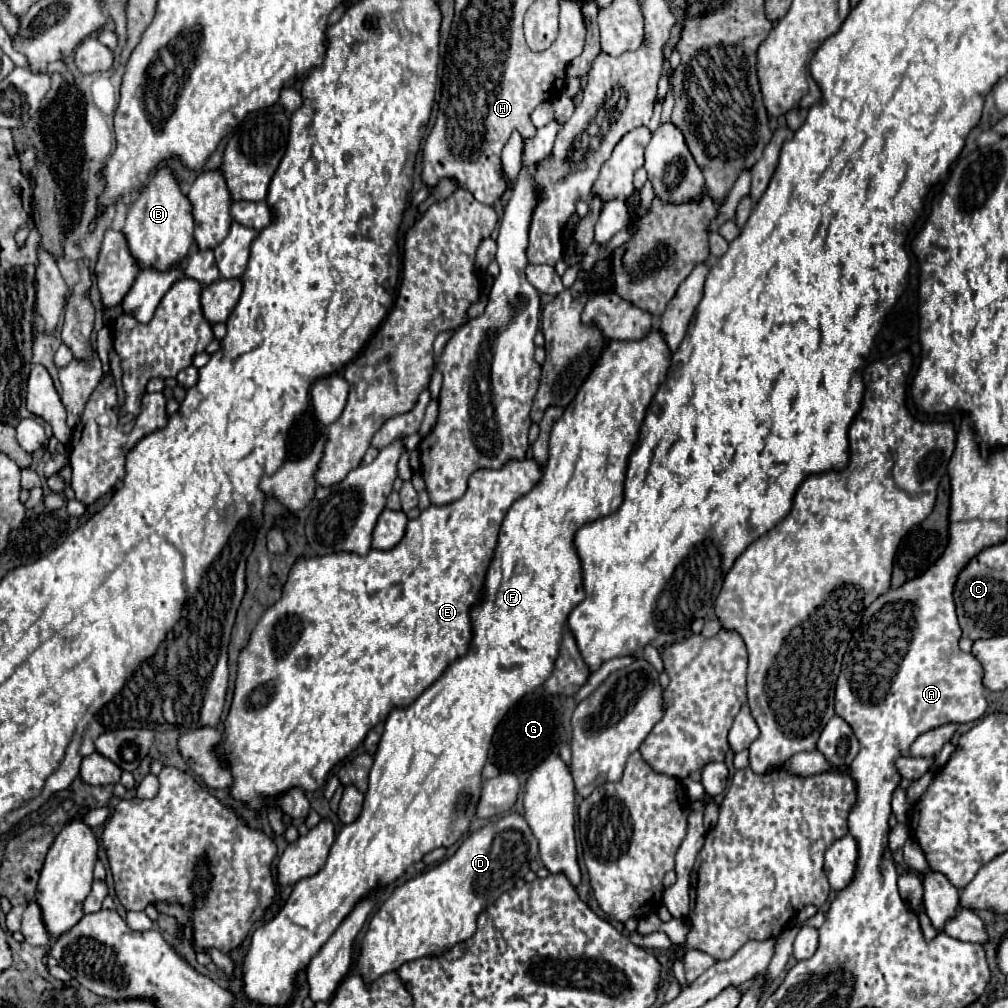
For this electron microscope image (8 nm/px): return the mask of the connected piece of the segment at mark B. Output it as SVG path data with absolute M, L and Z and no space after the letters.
M162 167L138 195L138 199L130 205L126 225L122 229L130 255L136 259L140 267L150 267L158 271L170 271L174 265L180 265L194 241L194 219L192 205L186 195L180 191L180 183L172 175L168 167Z

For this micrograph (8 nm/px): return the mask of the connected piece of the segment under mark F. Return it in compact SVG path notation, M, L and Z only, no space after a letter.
M656 329L640 341L610 341L604 357L600 357L572 405L568 405L552 427L550 455L542 479L528 495L520 497L504 517L498 547L486 573L482 599L470 609L472 645L468 647L468 653L452 661L440 679L436 679L414 703L398 707L388 715L370 769L360 817L352 825L342 827L326 865L314 877L298 881L284 909L270 923L256 929L250 939L250 949L242 967L244 993L248 999L264 1005L290 1003L296 991L298 973L308 967L310 959L362 897L396 881L406 867L420 861L426 853L436 847L450 847L468 831L480 797L480 771L488 759L488 747L498 723L516 701L526 693L532 693L552 675L568 615L586 597L574 535L582 525L606 517L622 505L628 455L636 445L646 407L664 381L668 365L670 353L664 349L664 341L660 341Z

